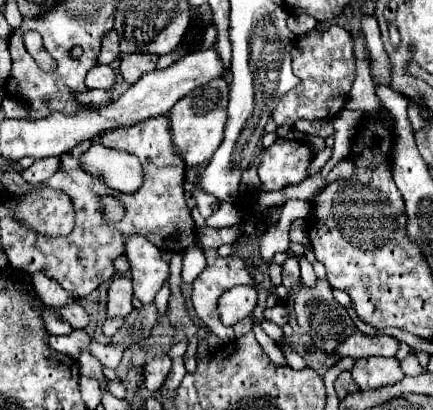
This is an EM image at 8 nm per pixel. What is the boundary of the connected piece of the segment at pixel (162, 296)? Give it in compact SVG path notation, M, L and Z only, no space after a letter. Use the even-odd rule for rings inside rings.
M168 283L158 291L156 299L154 299L154 307L158 311L158 319L166 313L166 303L168 303L168 297L170 297L170 289L168 289Z

